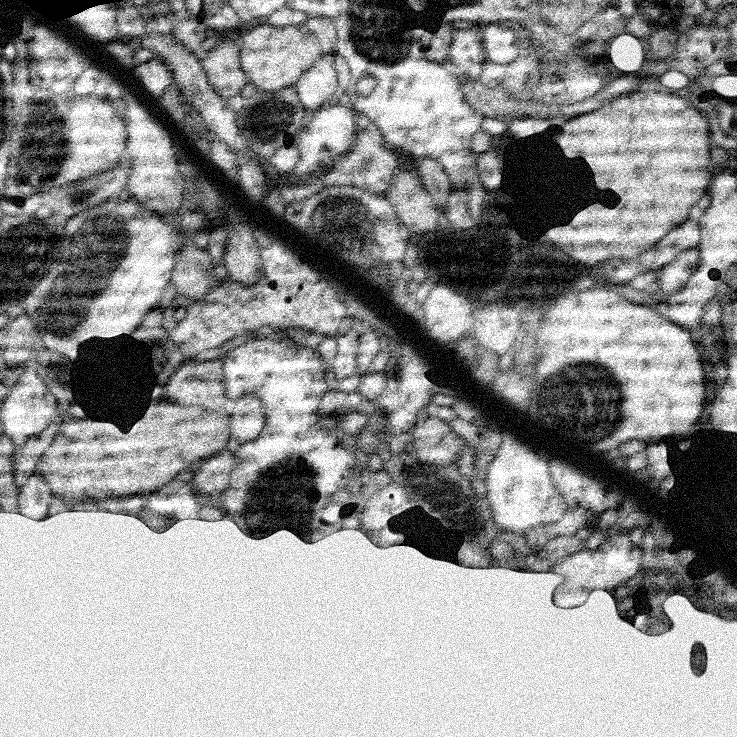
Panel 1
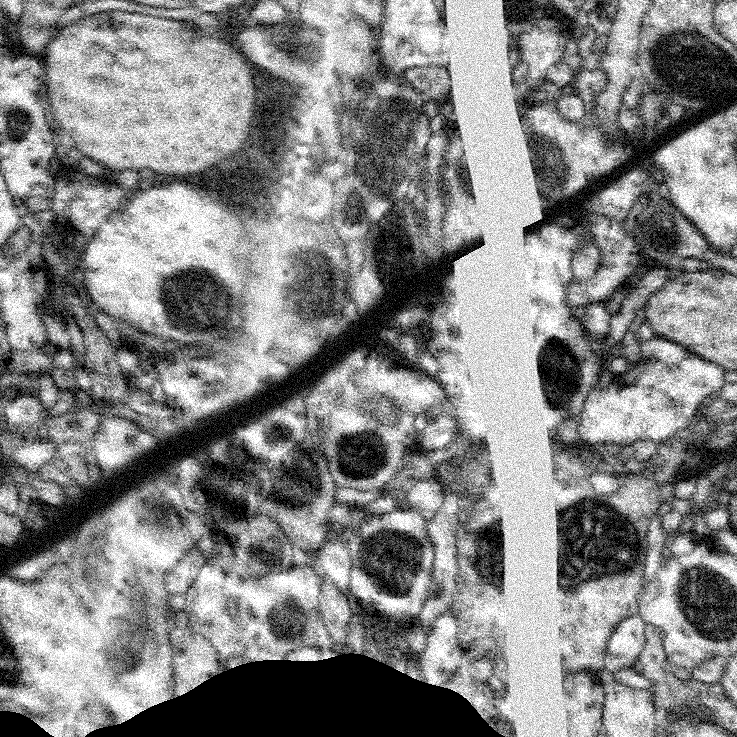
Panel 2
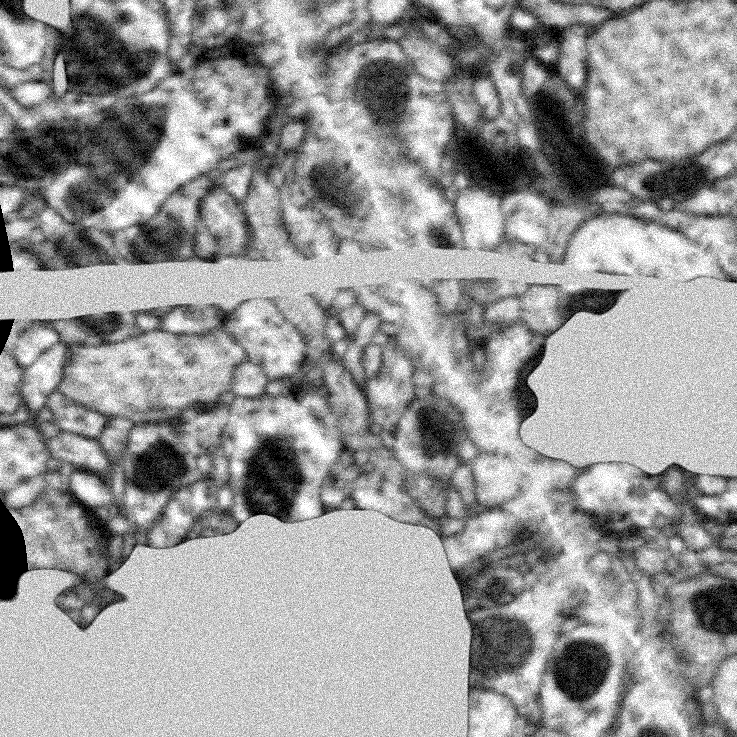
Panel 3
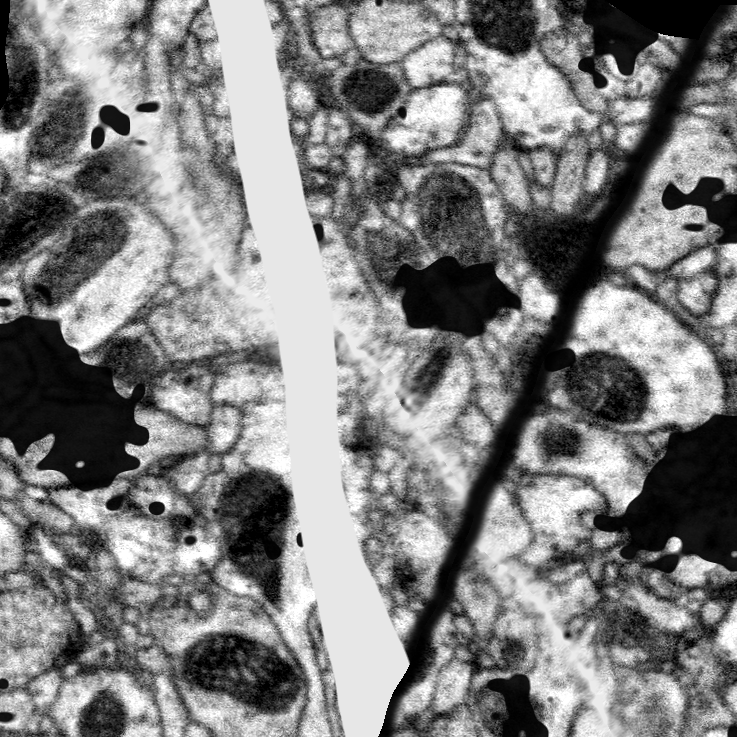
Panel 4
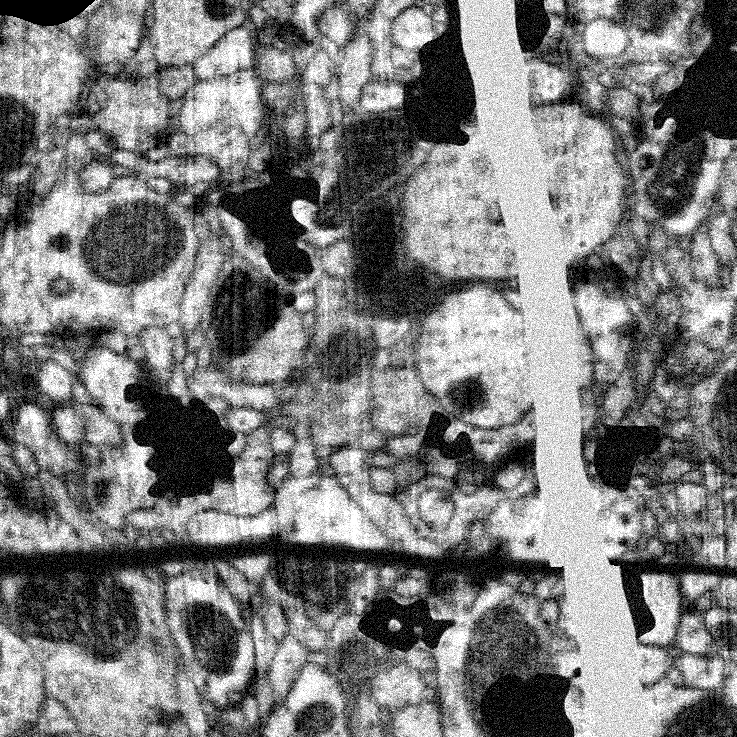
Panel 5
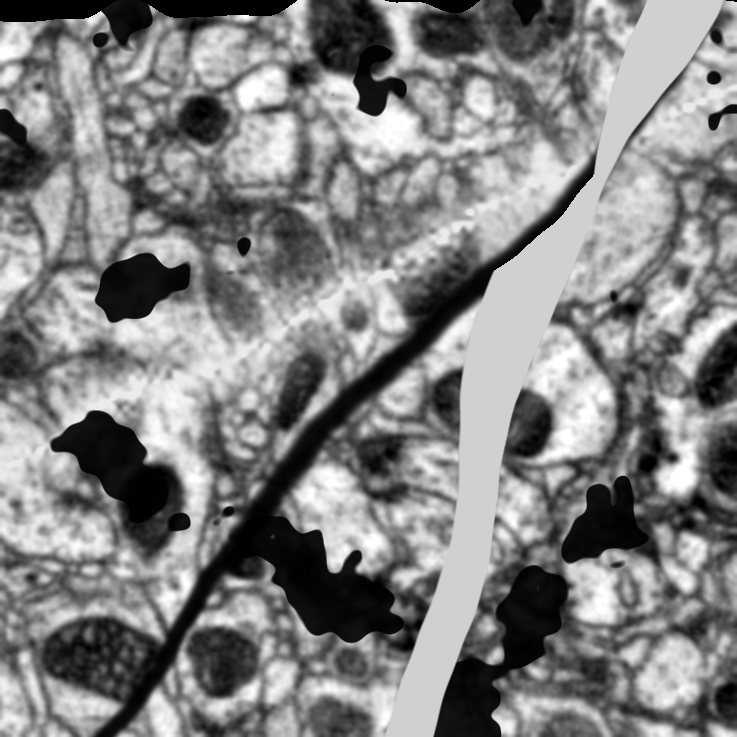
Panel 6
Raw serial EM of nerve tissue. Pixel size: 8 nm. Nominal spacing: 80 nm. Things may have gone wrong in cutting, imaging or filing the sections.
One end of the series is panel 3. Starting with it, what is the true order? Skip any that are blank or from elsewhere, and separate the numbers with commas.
3, 1, 4, 6, 2, 5

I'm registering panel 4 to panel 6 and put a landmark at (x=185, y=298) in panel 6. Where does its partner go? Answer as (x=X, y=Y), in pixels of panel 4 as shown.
(x=347, y=269)

